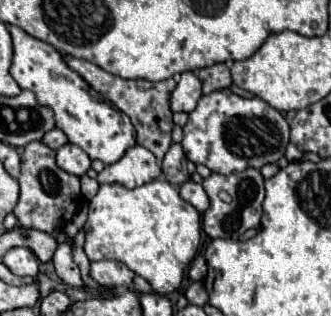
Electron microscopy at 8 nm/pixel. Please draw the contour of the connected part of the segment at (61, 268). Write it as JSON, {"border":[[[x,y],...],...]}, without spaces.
{"border":[[[63,243],[55,249],[53,265],[55,265],[55,273],[61,277],[61,281],[65,281],[71,287],[85,287],[85,283],[79,275],[79,267],[75,265],[73,257],[71,257],[71,247],[67,243]]]}

